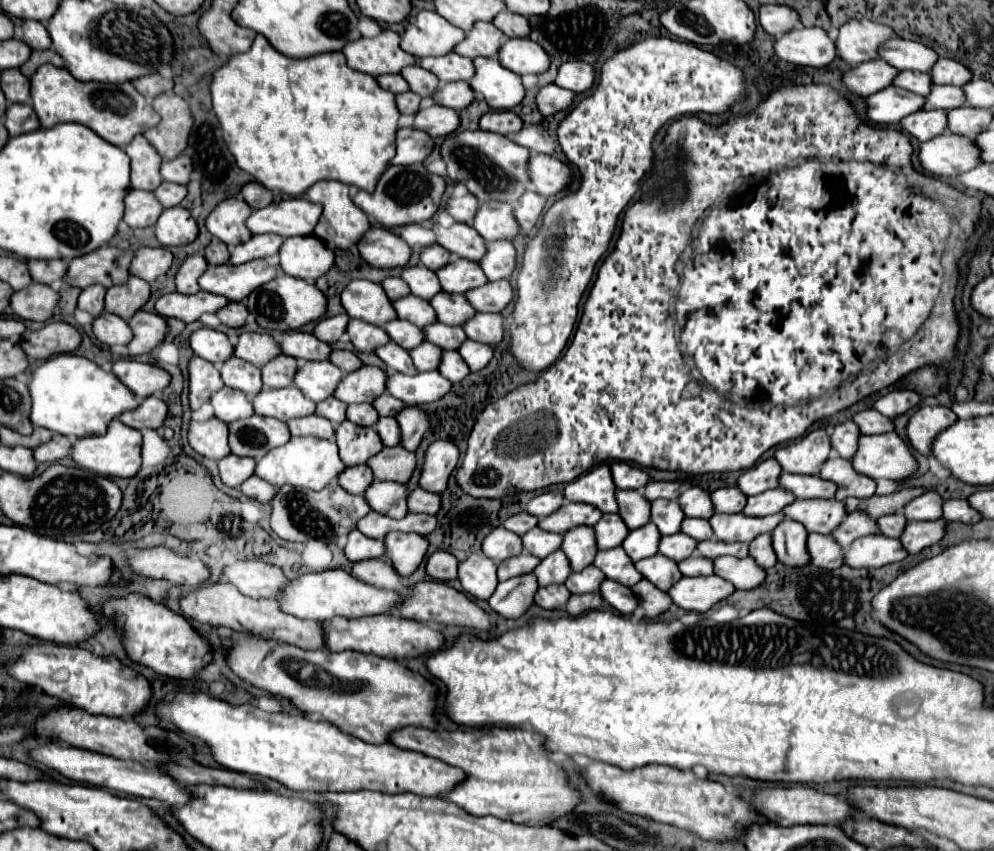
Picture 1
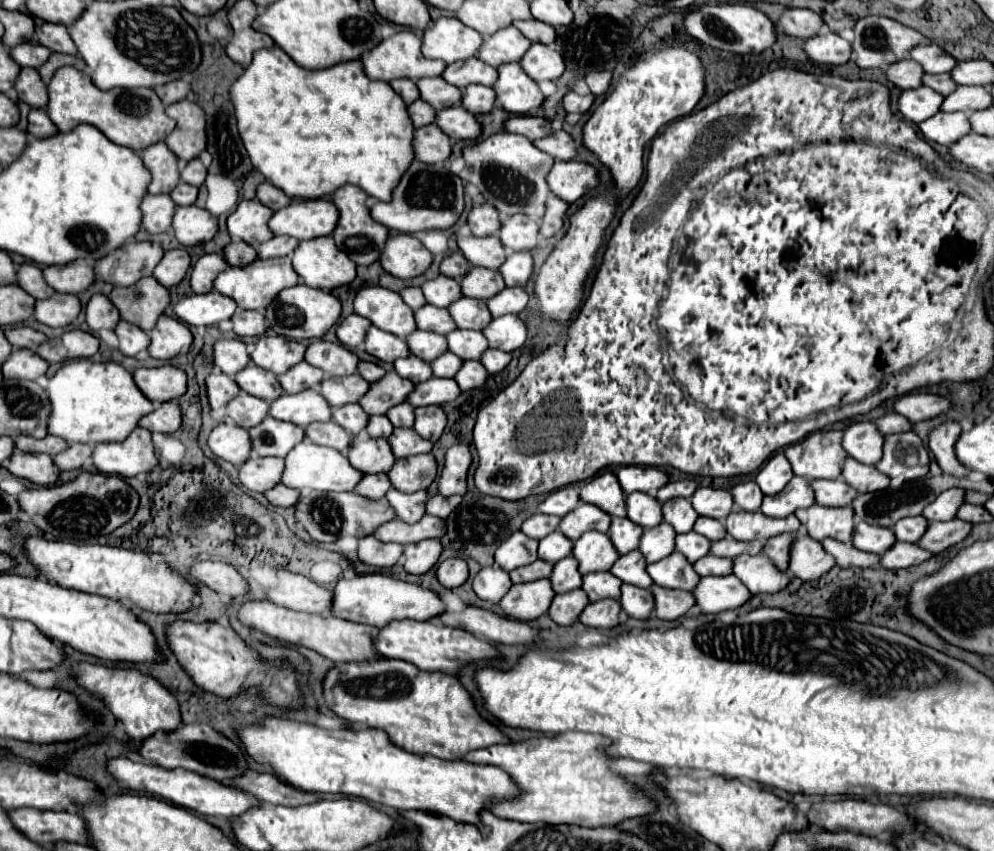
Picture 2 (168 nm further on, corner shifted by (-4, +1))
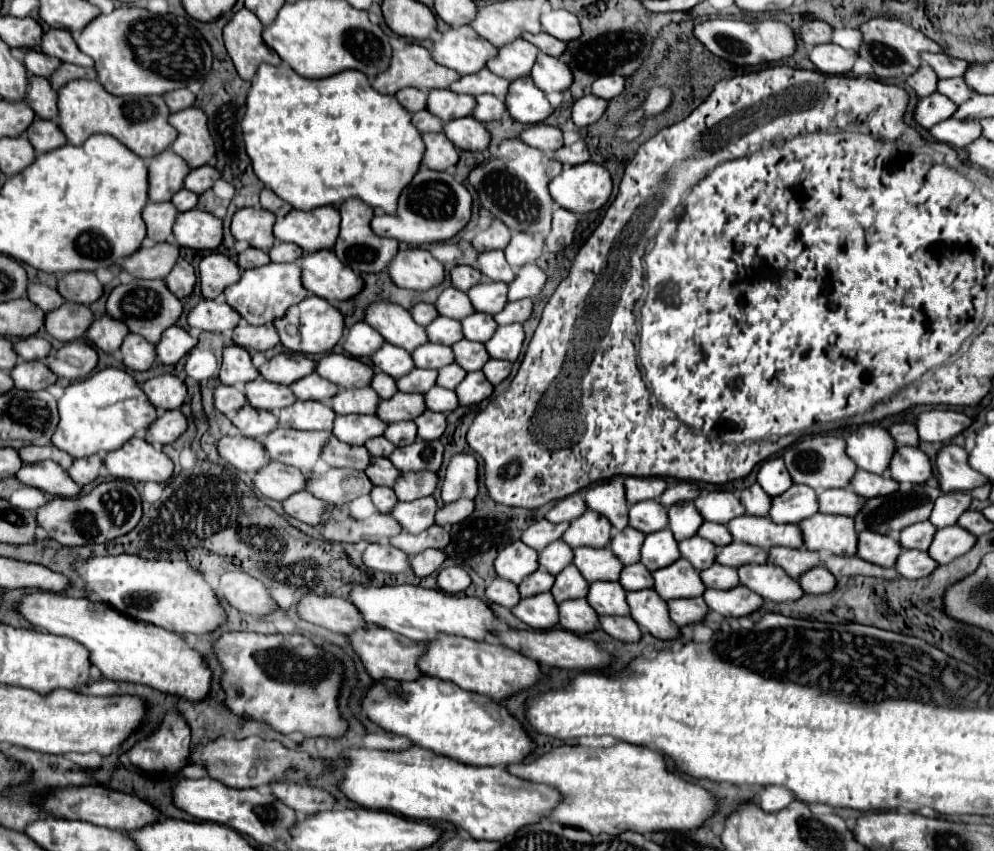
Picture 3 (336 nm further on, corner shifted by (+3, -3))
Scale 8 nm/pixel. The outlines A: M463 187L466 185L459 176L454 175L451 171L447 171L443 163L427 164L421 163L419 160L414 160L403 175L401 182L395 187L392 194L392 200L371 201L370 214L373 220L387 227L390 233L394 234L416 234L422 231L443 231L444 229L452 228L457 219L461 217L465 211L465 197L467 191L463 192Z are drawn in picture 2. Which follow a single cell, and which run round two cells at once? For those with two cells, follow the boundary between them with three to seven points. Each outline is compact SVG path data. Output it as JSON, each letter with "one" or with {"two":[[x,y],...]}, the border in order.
{"A":"one"}

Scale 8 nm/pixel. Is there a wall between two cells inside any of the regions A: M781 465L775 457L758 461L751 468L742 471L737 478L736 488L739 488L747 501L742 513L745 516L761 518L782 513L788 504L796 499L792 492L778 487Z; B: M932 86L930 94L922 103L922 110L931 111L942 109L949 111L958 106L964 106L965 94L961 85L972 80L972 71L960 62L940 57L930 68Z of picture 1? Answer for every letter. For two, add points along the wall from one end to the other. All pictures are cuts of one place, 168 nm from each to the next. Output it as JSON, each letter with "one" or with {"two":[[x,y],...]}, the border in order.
{"A":{"two":[[777,487],[762,491],[747,497]]},"B":{"two":[[932,84],[946,84],[960,86]]}}

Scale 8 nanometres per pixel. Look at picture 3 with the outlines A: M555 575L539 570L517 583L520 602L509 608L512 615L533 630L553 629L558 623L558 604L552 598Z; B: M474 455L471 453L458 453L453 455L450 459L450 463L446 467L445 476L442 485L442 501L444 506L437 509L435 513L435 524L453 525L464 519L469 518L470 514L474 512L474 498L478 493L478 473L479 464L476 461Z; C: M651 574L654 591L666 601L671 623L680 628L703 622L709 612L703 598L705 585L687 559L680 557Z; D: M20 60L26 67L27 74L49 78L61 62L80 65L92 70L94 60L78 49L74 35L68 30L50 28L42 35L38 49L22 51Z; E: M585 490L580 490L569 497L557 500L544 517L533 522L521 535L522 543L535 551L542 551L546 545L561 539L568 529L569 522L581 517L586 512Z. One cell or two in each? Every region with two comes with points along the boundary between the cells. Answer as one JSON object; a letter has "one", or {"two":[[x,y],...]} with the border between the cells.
{"A":{"two":[[550,592],[546,590],[521,598]]},"B":{"two":[[473,500],[470,498],[458,498],[445,504]]},"C":{"two":[[702,596],[670,598],[666,601]]},"D":{"two":[[38,49],[50,56],[56,56],[61,61]]},"E":{"two":[[544,517],[551,522],[568,522]]}}

